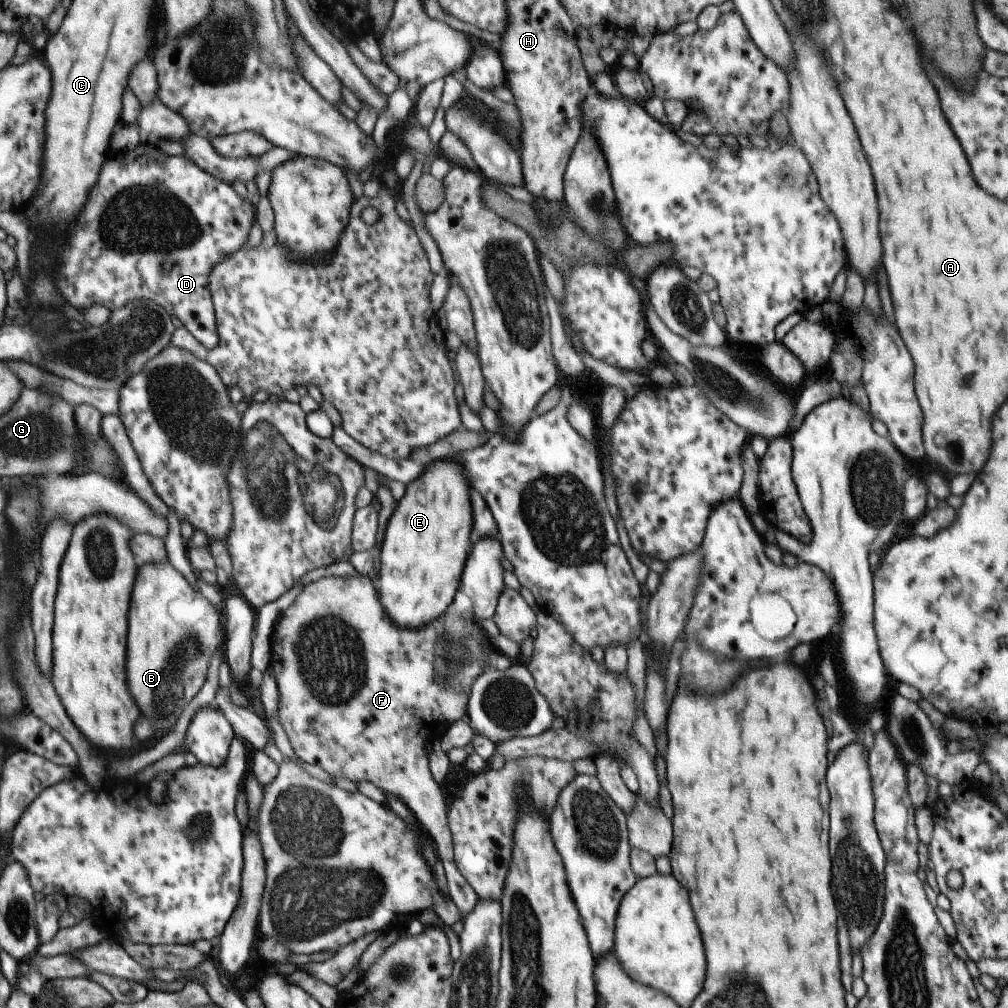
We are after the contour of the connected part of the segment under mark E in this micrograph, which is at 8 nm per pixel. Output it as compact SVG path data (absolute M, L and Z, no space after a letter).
M435 460L425 466L423 474L405 486L403 498L397 502L393 510L385 534L381 540L379 558L381 568L379 576L375 576L379 586L381 610L389 614L389 618L397 624L397 628L419 630L421 626L442 617L445 609L452 602L452 598L459 584L461 568L469 548L469 528L471 528L471 504L469 504L469 486L465 474L461 474L461 466L453 460Z

